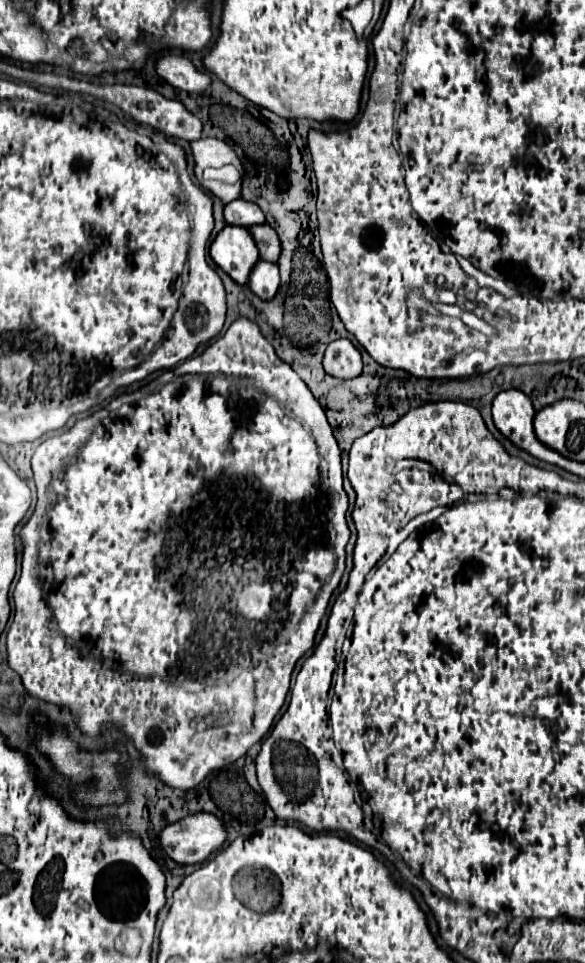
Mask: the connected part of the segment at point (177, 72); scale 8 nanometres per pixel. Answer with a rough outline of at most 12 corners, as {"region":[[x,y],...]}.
{"region":[[162,56],[156,70],[186,92],[212,86],[210,74],[184,56]]}

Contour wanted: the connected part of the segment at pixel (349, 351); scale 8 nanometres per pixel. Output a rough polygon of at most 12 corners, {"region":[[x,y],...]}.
{"region":[[334,340],[324,370],[338,380],[362,374],[362,356],[350,340]]}

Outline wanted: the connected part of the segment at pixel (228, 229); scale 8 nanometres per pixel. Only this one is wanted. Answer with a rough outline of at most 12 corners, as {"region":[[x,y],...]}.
{"region":[[226,224],[210,256],[246,284],[258,260],[248,228]]}

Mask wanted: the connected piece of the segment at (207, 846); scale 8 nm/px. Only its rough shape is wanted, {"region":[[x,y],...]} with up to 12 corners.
{"region":[[210,812],[190,814],[160,834],[180,864],[204,862],[228,830]]}

